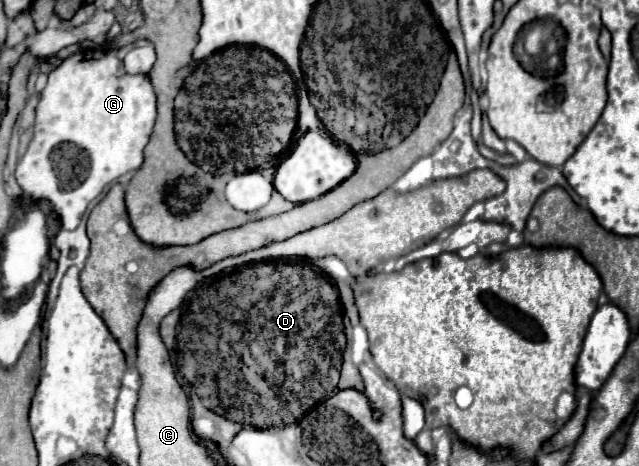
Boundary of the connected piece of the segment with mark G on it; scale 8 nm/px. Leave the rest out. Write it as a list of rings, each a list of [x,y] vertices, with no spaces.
[[[74,54],[48,74],[48,84],[36,106],[34,138],[16,168],[16,180],[24,194],[32,200],[46,198],[60,216],[64,230],[76,230],[88,204],[98,198],[110,182],[142,166],[144,148],[156,122],[156,94],[146,74],[120,74],[114,78],[76,76],[76,60],[80,60],[80,56]]]

